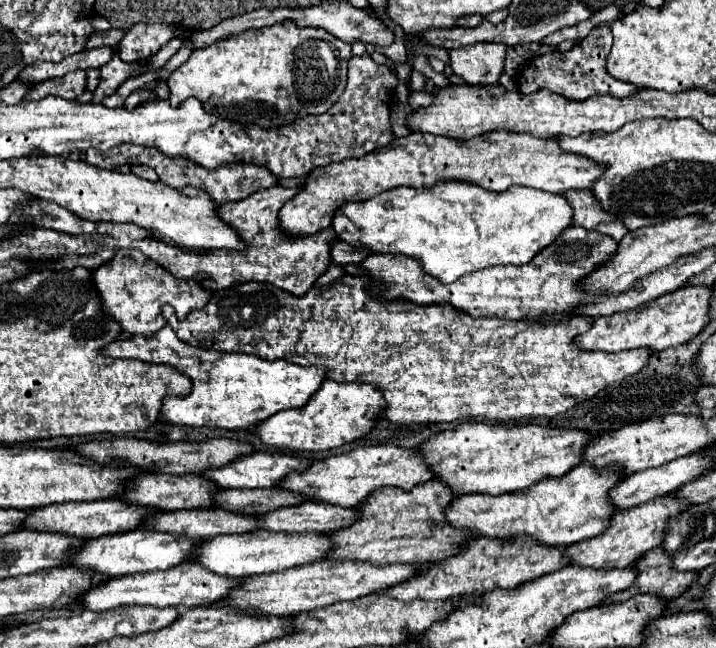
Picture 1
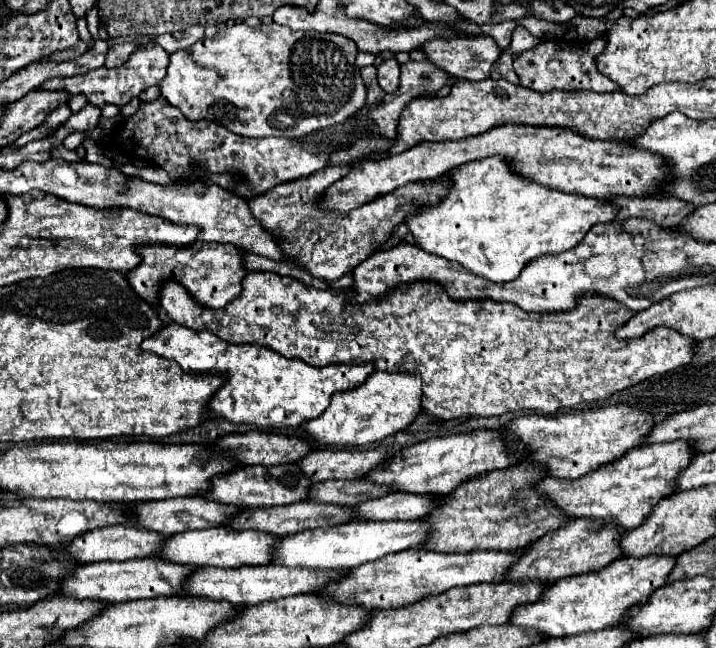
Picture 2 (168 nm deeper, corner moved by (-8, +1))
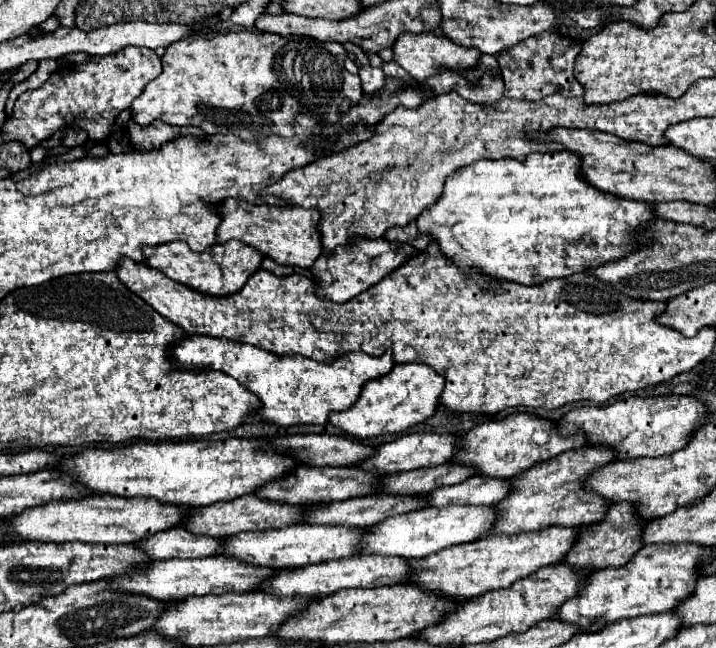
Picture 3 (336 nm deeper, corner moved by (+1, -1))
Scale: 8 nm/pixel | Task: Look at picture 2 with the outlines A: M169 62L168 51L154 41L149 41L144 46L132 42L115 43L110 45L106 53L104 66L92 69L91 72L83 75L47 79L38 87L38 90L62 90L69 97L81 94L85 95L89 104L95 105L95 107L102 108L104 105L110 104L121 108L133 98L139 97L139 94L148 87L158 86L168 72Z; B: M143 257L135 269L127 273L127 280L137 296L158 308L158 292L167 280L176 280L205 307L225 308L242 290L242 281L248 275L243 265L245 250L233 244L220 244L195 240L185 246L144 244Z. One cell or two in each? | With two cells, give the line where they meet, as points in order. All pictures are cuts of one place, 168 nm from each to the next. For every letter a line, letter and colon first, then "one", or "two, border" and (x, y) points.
A: two, border (139, 46), (127, 57), (125, 62), (114, 67), (104, 66)
B: one

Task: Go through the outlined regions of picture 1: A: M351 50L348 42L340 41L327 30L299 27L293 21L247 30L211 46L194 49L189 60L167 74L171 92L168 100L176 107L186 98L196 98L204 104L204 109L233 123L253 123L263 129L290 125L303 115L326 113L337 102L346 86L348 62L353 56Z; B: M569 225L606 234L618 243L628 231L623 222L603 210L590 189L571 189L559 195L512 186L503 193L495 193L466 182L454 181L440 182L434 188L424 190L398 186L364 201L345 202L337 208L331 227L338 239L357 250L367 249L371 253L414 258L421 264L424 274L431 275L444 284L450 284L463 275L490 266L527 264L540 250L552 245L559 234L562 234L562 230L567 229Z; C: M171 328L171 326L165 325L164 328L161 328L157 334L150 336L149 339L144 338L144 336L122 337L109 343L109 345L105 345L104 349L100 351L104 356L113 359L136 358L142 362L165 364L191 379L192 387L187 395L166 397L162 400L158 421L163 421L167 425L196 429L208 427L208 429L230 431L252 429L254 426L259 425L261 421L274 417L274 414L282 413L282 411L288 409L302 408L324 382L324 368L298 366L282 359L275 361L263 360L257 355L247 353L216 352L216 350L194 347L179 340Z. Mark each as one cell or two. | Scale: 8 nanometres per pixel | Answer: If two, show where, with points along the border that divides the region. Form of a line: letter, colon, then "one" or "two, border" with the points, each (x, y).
A: one
B: two, border (563, 195), (571, 207), (570, 224)
C: one

